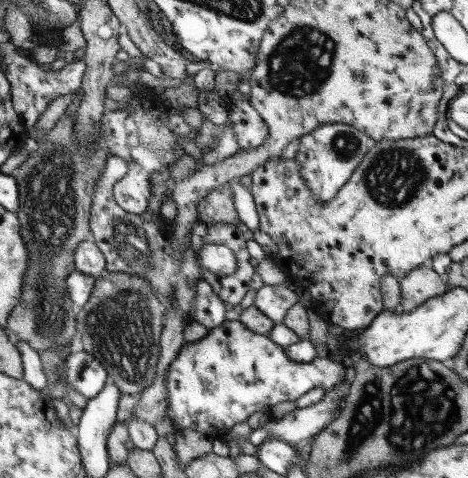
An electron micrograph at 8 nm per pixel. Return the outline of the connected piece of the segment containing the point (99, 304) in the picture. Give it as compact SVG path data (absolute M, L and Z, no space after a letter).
M104 272L97 276L87 302L78 310L76 329L81 336L82 351L101 364L121 394L139 394L153 382L159 356L163 312L164 307L152 293L148 282L140 276L130 276L126 272Z

